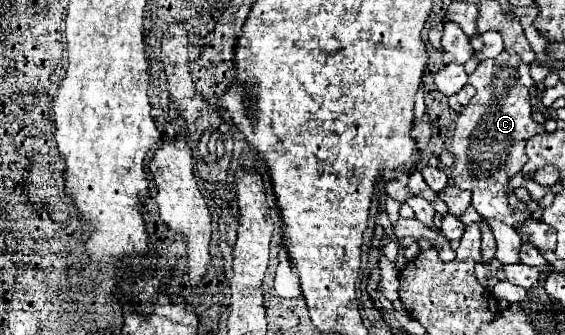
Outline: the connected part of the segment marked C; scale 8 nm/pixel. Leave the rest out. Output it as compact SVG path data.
M505 54L505 58L483 60L477 70L469 74L469 84L475 86L477 94L459 114L451 146L455 156L453 184L471 192L471 204L481 218L499 220L503 224L517 224L523 220L523 214L527 214L509 206L507 182L519 174L527 162L527 140L545 130L543 124L537 124L531 116L531 96L529 90L519 84L517 66L519 58Z

